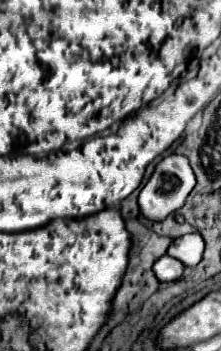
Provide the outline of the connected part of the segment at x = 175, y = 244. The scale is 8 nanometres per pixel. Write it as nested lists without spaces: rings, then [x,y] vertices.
[[[190,233],[180,239],[174,239],[168,249],[168,255],[182,261],[186,267],[196,267],[204,255],[204,239],[200,237],[200,233]]]

